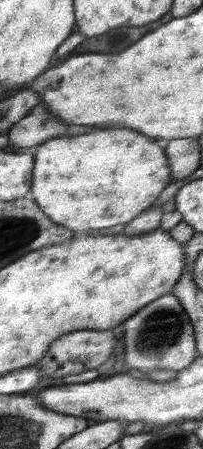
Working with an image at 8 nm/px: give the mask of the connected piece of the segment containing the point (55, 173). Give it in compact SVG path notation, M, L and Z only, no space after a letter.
M100 129L90 135L51 139L38 147L35 157L32 196L52 219L78 233L96 232L120 223L129 224L150 209L172 183L172 163L168 159L166 143L156 143L134 129Z

